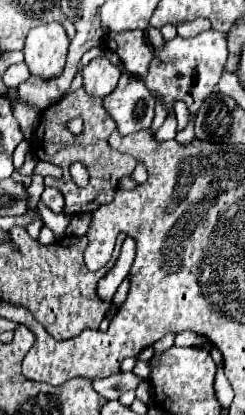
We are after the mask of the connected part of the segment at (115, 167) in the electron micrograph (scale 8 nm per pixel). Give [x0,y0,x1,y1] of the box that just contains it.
[32,87,134,213]

